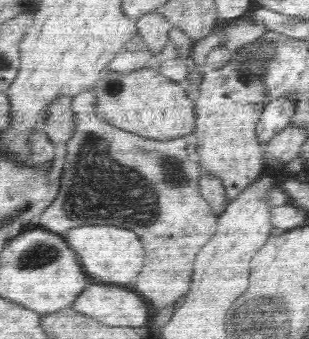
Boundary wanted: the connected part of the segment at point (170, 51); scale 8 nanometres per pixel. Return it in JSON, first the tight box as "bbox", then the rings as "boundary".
{"bbox":[106,35,180,73],"boundary":[[[134,35],[125,46],[116,53],[114,61],[108,65],[106,71],[116,71],[116,73],[130,73],[131,71],[142,69],[143,67],[160,67],[160,64],[167,59],[180,58],[172,41],[168,40],[160,55],[152,55],[146,47],[143,39]]]}

